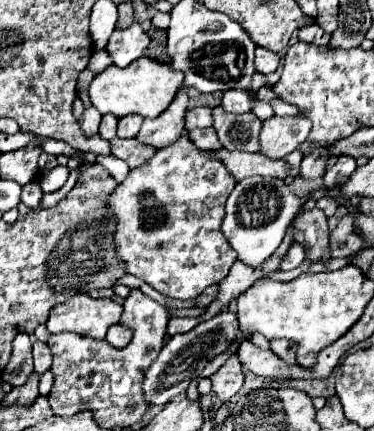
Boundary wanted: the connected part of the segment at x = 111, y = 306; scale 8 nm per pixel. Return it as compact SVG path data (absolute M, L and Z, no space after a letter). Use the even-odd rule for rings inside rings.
M75 294L71 300L57 304L47 320L51 334L75 332L95 340L103 340L109 326L117 324L123 314L123 306L109 298L91 298L87 294Z

